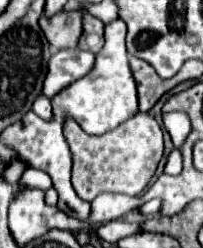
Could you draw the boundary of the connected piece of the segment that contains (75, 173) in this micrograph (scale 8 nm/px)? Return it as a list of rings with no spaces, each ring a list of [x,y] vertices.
[[[138,112],[128,122],[122,122],[118,128],[104,136],[90,136],[72,118],[64,122],[64,138],[72,152],[72,184],[80,198],[94,200],[100,192],[122,192],[138,196],[154,176],[158,162],[164,154],[162,128],[154,116]]]

